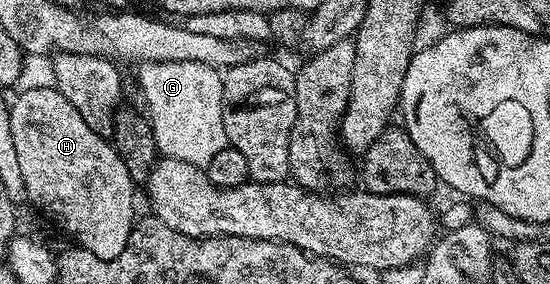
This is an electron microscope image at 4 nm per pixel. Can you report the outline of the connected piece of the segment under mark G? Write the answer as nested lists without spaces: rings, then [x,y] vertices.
[[[162,59],[138,64],[137,77],[147,103],[147,117],[162,156],[205,167],[227,144],[223,115],[223,80],[218,68],[193,61]]]

